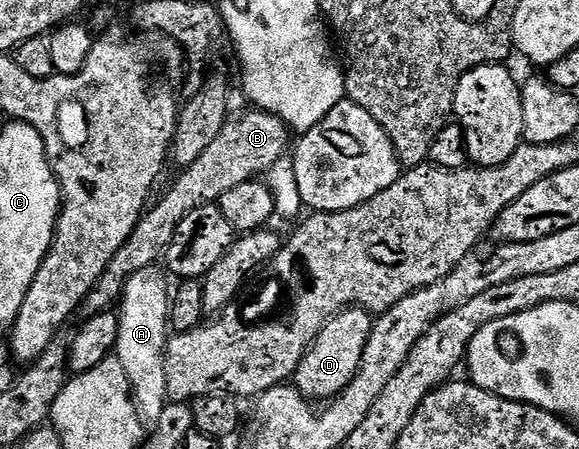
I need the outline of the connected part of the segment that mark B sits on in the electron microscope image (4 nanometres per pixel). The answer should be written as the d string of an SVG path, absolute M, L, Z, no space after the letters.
M248 112L229 116L222 131L218 131L217 137L214 138L214 143L210 143L210 147L206 147L206 151L202 151L202 155L194 159L194 163L187 165L181 172L184 174L169 187L168 194L145 212L134 231L130 231L130 239L126 239L126 243L118 247L118 252L115 253L114 259L110 259L106 271L102 271L102 279L98 279L90 295L86 295L78 310L81 318L87 319L109 312L124 294L130 275L153 268L163 258L164 252L170 247L170 239L174 239L174 231L178 231L178 223L182 223L182 219L190 215L190 211L217 204L222 195L238 187L238 183L263 178L274 167L274 163L285 160L290 149L288 126L272 113Z

